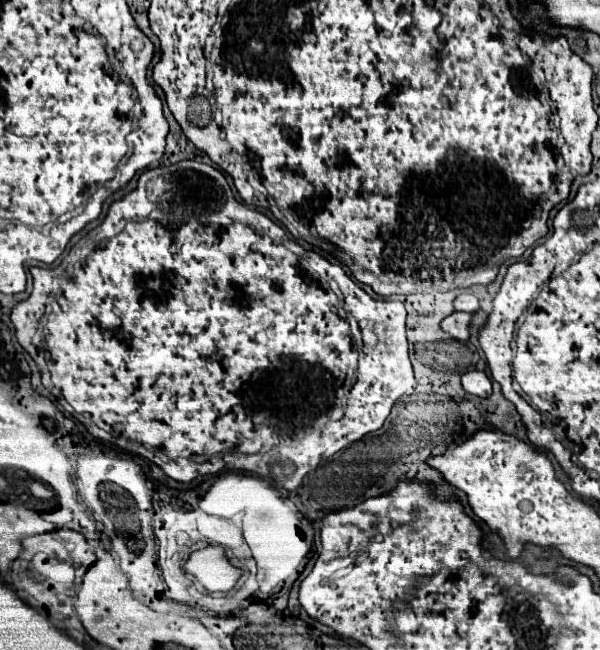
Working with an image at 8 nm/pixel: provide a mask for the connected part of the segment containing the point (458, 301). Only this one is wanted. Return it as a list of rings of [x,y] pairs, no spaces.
[[[459,294],[453,302],[453,308],[463,312],[475,312],[479,308],[479,300],[473,294]]]

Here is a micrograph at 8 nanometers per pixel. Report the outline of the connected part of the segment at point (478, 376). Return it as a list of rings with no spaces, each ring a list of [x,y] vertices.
[[[481,370],[465,372],[461,376],[461,382],[463,382],[463,390],[469,392],[469,394],[473,394],[473,396],[479,396],[479,398],[491,396],[491,380]]]

